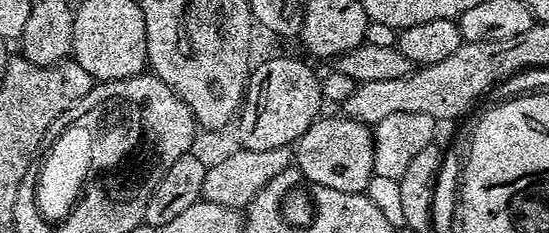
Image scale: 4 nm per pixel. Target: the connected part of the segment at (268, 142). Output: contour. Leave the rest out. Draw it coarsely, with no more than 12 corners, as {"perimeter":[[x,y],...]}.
{"perimeter":[[296,56],[251,69],[238,113],[250,150],[295,145],[321,115]]}

